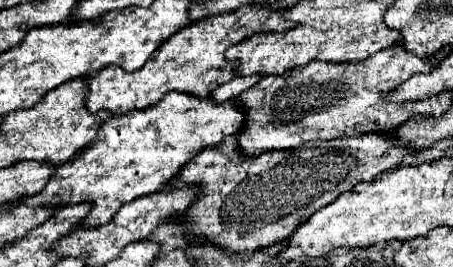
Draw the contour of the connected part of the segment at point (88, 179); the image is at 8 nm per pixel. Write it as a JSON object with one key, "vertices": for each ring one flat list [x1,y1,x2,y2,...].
{"vertices":[[168,92,158,104,146,110,132,110,124,116,110,116,100,126,100,132,96,134,92,144,88,144,80,154,76,154,76,158,72,158,68,164,54,170,44,190,40,190,38,194,22,196,20,202,28,206,52,206,52,208,88,202,92,210,88,212,88,218,84,218,80,226,82,228,102,226,108,220,112,220,112,216,118,212,122,204,162,190,164,182,176,176,190,158,194,158,196,154,200,154,200,150,208,146,220,144,226,136,236,134,242,126,244,126,244,114,236,108,232,100,224,104,216,104,210,98,196,98,182,92]]}

